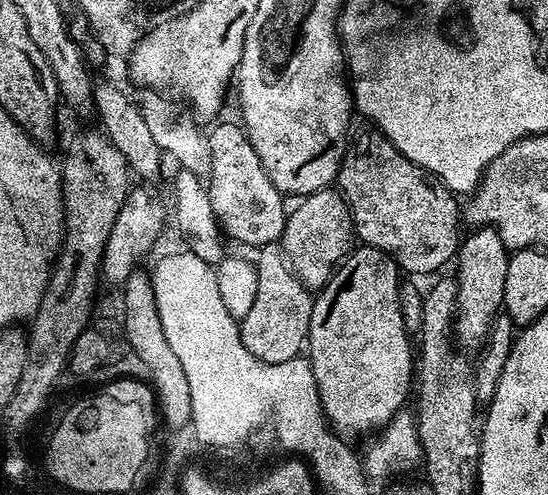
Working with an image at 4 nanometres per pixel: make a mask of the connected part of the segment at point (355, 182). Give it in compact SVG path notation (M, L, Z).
M377 130L362 132L353 137L342 158L336 181L337 191L341 192L350 210L350 223L355 237L358 236L367 248L379 248L398 263L403 273L411 272L414 276L426 276L429 272L438 272L446 263L458 255L460 235L460 200L447 188L446 183L436 174L426 172L416 162L404 158L396 146Z

